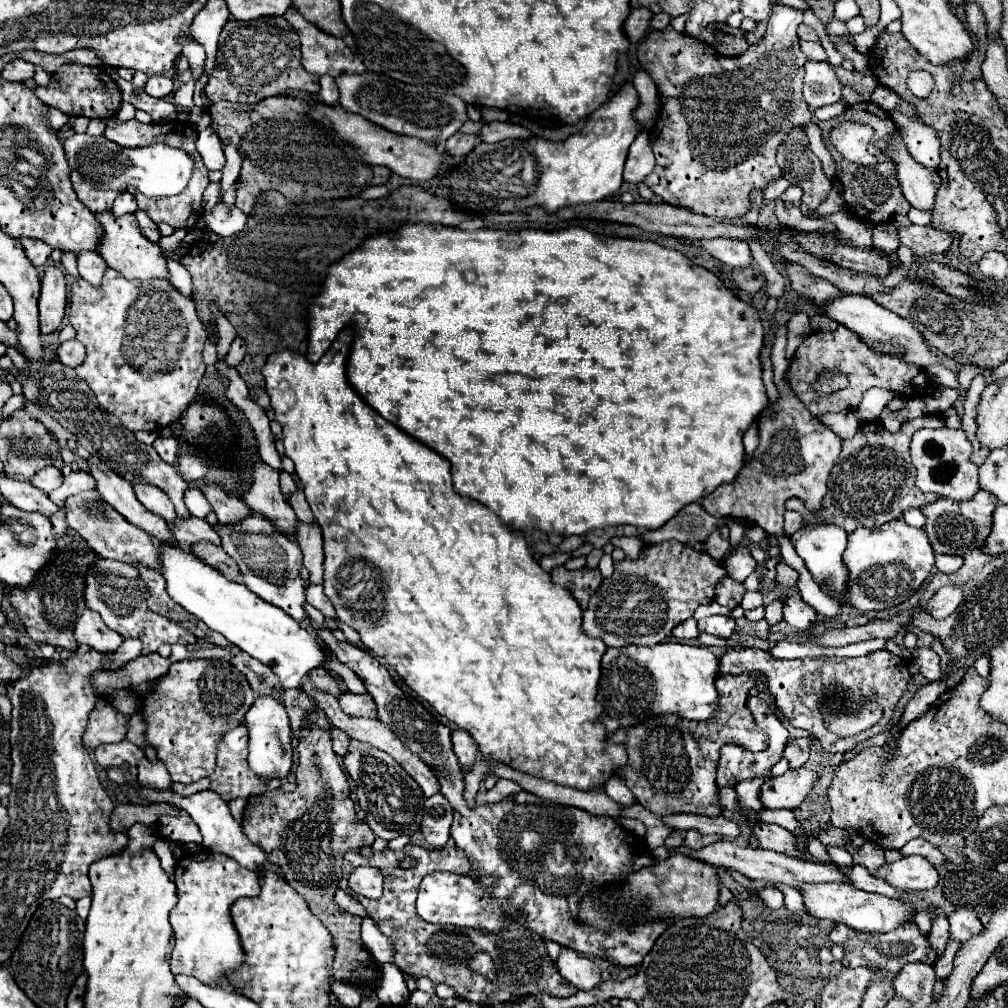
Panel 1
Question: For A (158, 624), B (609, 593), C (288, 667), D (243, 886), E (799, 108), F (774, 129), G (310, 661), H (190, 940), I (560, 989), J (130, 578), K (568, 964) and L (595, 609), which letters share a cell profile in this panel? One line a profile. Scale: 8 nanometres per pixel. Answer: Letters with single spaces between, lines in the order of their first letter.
A J
B L
C G
D H
E F
I
K

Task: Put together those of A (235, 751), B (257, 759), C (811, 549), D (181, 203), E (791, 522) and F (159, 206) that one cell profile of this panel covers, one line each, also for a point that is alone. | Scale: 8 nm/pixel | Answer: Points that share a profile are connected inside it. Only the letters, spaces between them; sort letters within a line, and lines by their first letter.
A
B
C
D F
E

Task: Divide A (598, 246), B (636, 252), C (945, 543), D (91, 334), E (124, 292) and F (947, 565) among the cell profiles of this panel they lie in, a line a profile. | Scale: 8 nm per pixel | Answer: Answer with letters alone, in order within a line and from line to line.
A B
C
D E
F

